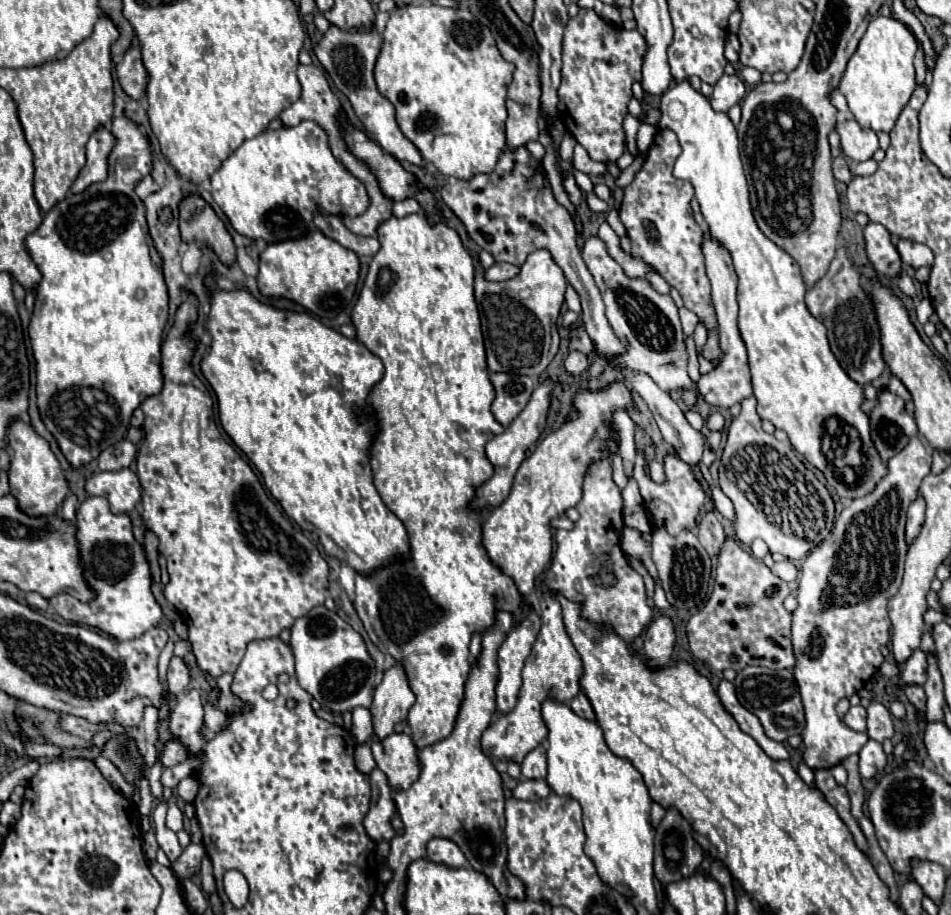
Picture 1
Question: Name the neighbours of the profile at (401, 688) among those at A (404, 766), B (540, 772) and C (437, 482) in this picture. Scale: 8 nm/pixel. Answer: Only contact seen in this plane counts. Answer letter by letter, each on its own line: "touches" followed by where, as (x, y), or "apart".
A: touches (383, 738)
B: apart
C: touches (409, 687)

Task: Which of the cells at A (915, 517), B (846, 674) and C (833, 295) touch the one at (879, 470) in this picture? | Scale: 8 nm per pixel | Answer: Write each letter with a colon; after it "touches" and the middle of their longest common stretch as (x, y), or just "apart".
A: apart
B: touches (875, 486)
C: touches (828, 341)

